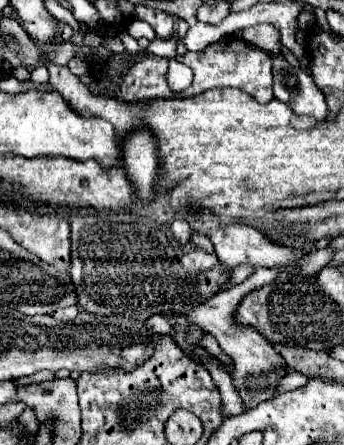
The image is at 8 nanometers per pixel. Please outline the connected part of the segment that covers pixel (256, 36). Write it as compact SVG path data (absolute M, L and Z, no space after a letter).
M258 24L256 28L252 26L252 28L242 30L242 38L244 38L246 42L250 42L250 44L258 44L258 48L262 48L262 50L266 50L266 52L280 52L278 38L274 36L274 32L276 32L276 30L274 30L272 24L268 24L268 26Z

